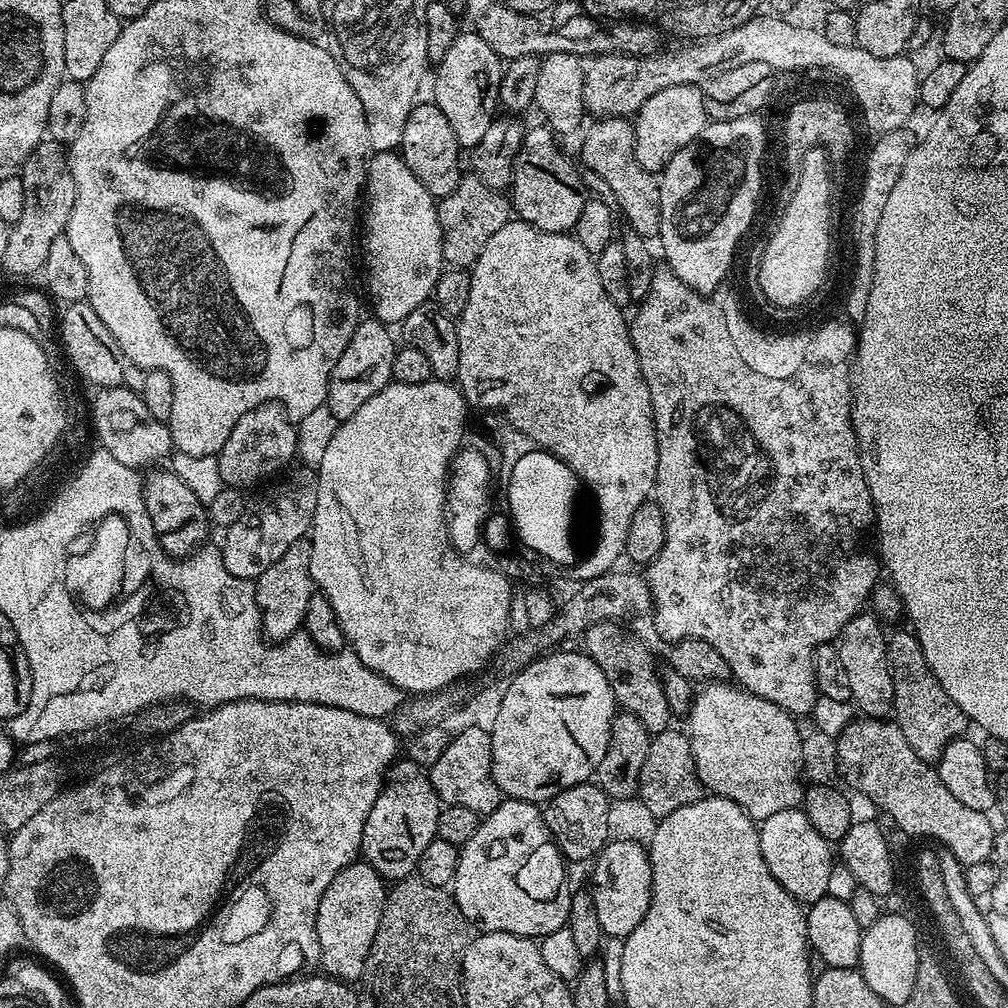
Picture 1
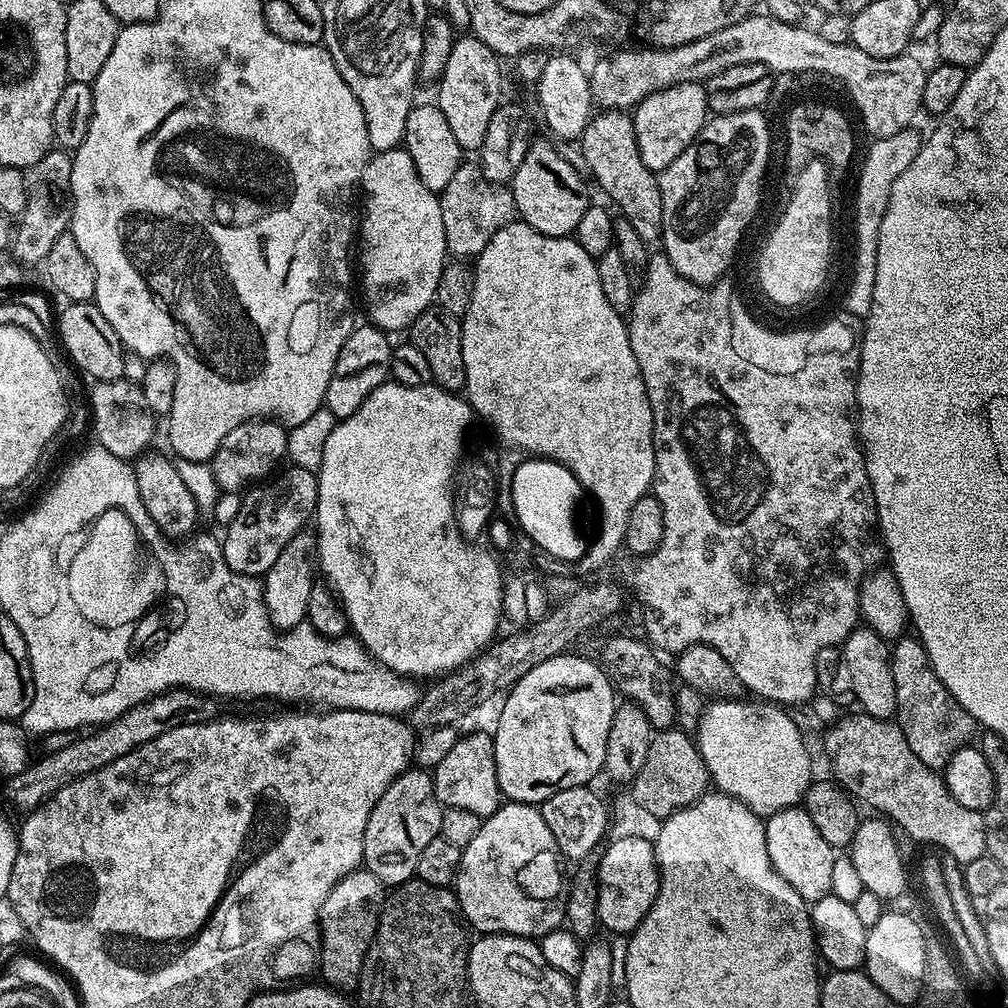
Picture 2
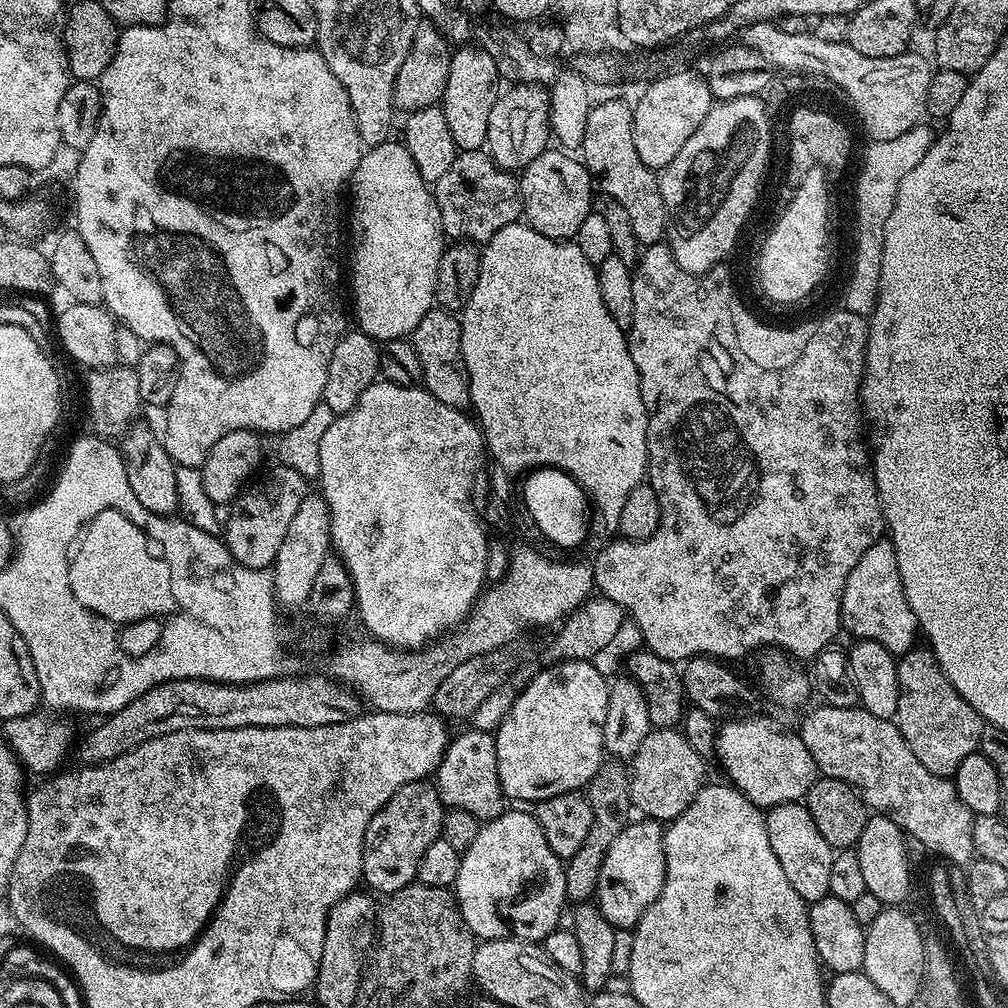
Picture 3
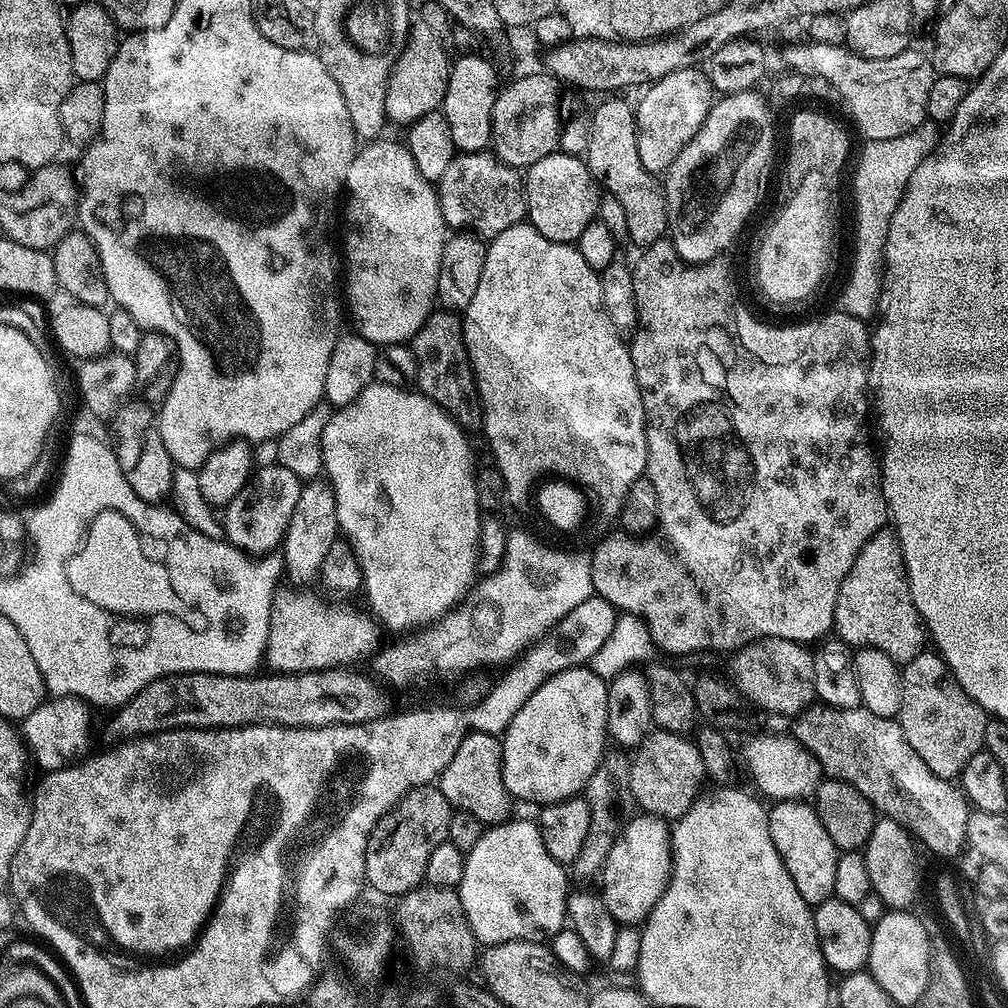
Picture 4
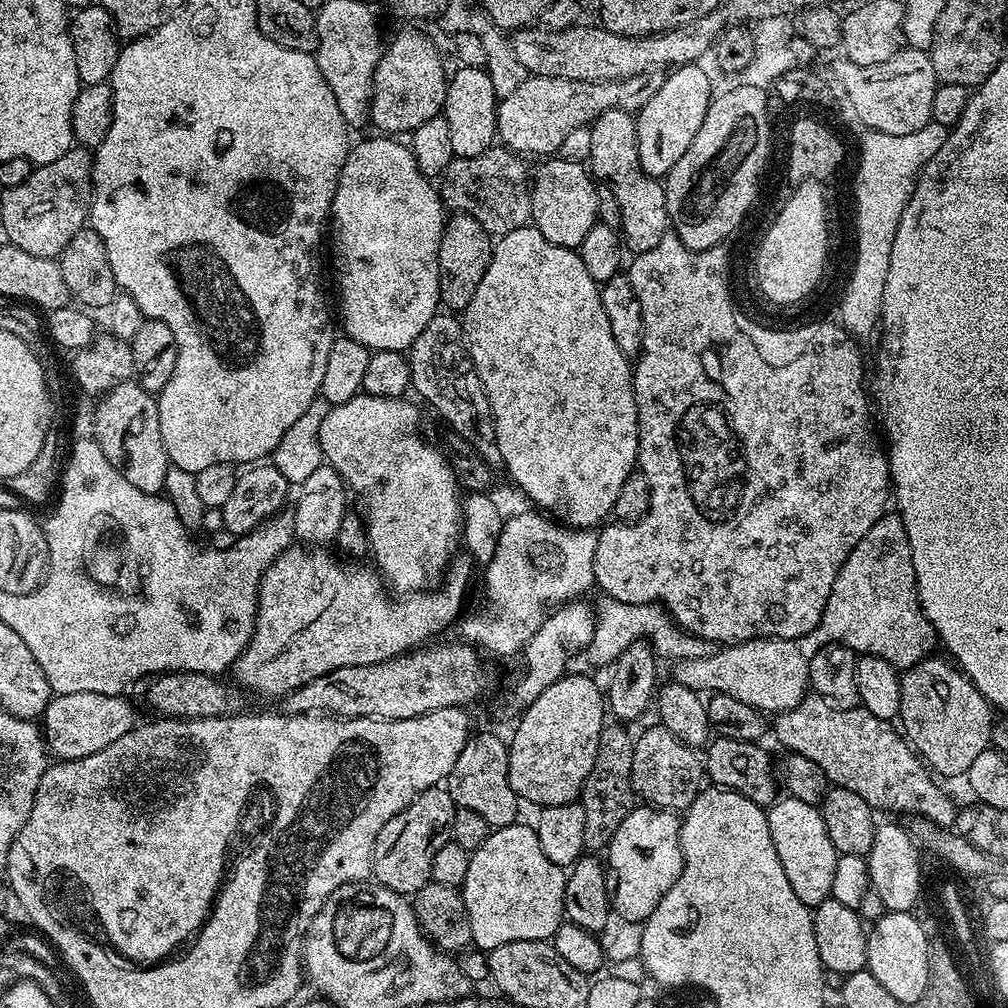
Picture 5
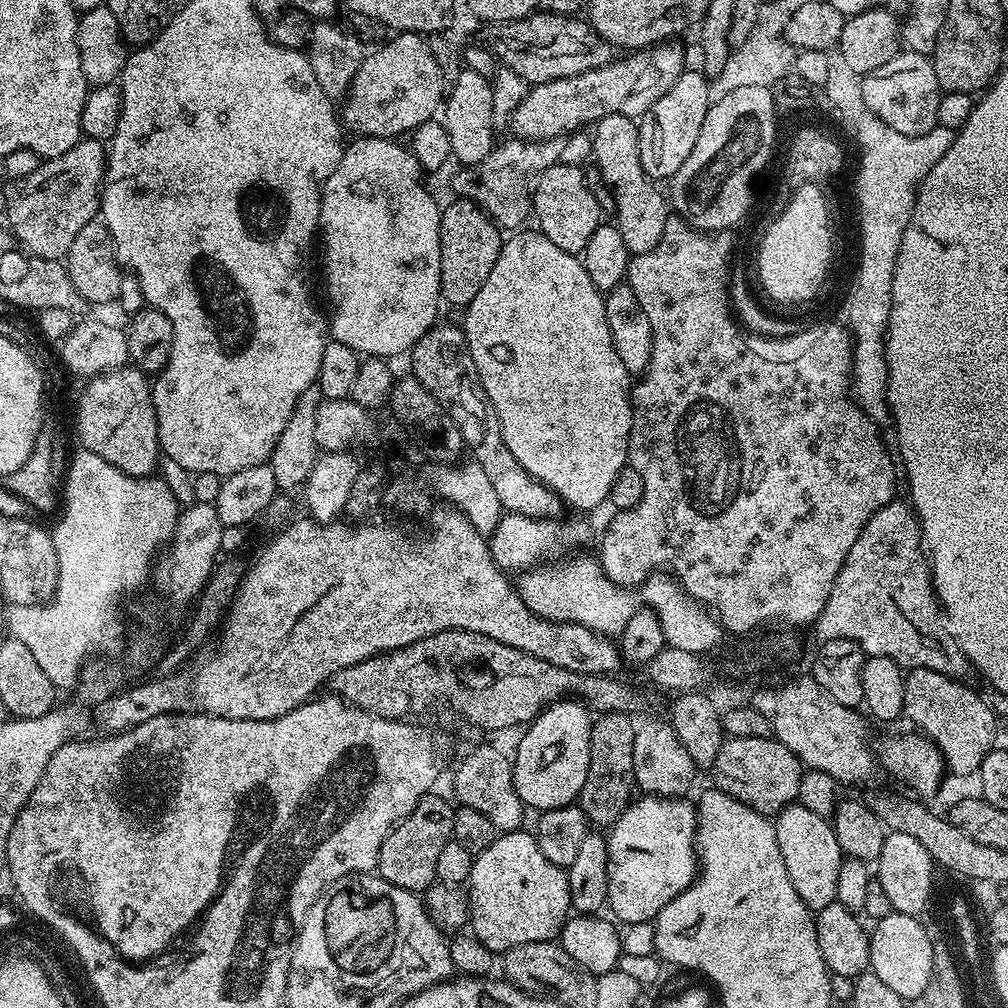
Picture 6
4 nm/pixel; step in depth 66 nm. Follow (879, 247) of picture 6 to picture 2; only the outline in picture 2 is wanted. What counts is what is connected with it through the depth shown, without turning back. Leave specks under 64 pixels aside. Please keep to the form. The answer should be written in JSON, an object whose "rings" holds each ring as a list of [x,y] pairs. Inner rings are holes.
{"rings":[[[914,126],[911,132],[900,133],[876,144],[872,149],[871,159],[868,159],[867,168],[864,169],[864,177],[860,182],[859,206],[860,206],[860,255],[859,267],[856,271],[856,284],[852,284],[852,296],[848,296],[848,304],[852,304],[854,312],[868,312],[874,302],[874,274],[878,262],[878,230],[882,227],[882,214],[886,214],[890,194],[894,190],[894,182],[898,182],[898,174],[918,158],[918,150],[924,144],[925,137],[921,129]]]}

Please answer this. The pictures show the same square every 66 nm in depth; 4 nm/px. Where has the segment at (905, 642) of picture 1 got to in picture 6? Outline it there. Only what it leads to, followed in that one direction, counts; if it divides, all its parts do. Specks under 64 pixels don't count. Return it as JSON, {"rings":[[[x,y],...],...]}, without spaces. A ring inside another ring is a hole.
{"rings":[[[914,668],[905,675],[904,689],[904,716],[909,720],[915,731],[925,735],[935,744],[937,750],[944,756],[947,771],[956,776],[968,776],[979,773],[986,754],[991,752],[996,740],[996,716],[992,708],[972,688],[967,688],[955,676],[947,676],[938,670],[929,668]]]}

